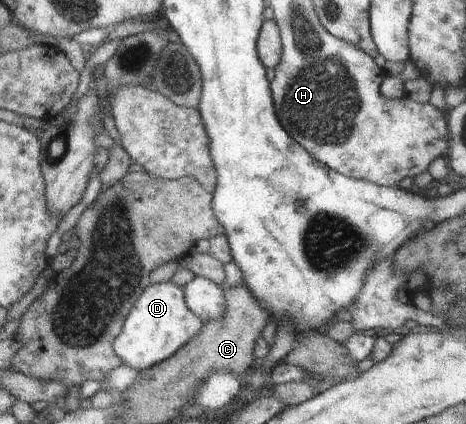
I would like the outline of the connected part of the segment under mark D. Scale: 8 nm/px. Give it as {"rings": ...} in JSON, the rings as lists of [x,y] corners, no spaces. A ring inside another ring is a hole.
{"rings":[[[170,281],[147,286],[127,314],[124,323],[119,335],[113,340],[113,351],[120,357],[122,365],[139,372],[171,357],[199,334],[204,326],[203,319],[195,315],[186,304],[183,288]]]}

